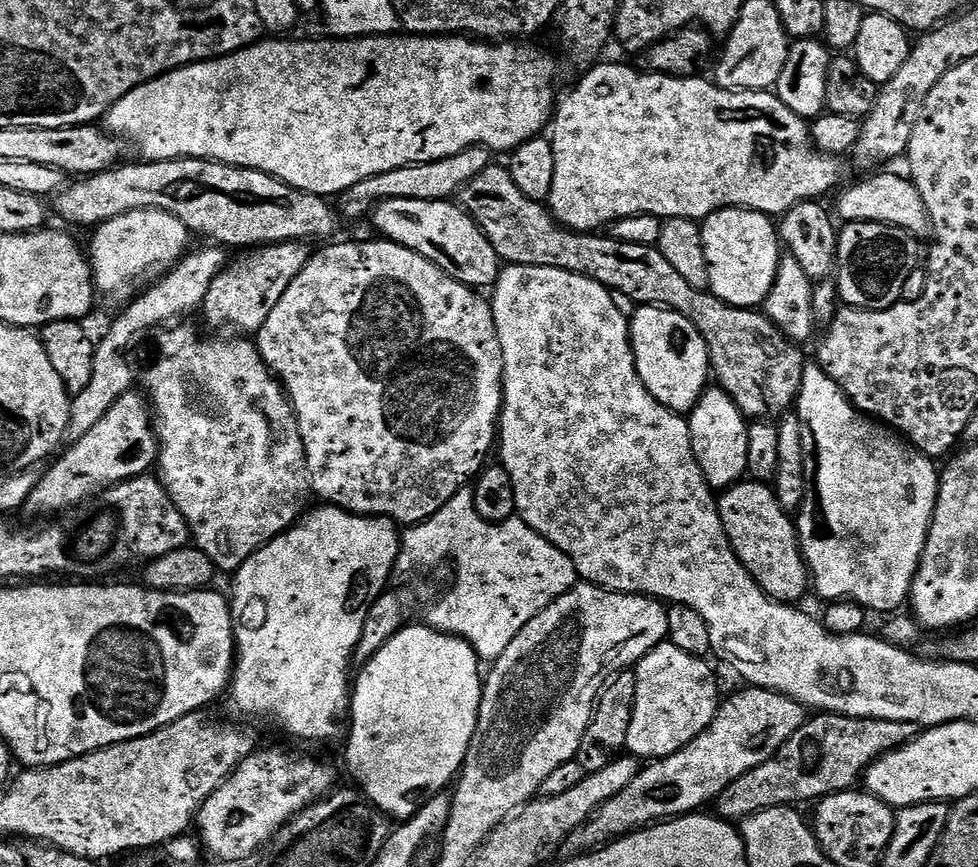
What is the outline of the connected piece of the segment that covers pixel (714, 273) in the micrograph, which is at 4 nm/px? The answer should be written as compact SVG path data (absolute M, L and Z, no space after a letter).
M724 208L703 221L704 249L710 270L708 291L735 308L759 309L774 286L782 255L782 241L773 217L748 208Z

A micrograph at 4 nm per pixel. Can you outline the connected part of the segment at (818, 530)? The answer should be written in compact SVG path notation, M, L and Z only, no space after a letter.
M808 362L804 366L804 377L800 393L796 396L795 411L800 418L800 426L804 430L804 473L806 474L806 494L800 507L795 513L794 523L796 532L800 535L800 549L804 555L804 563L808 565L808 575L814 592L824 599L824 602L839 602L850 600L860 605L865 610L873 608L876 612L895 613L909 603L912 595L912 583L928 541L928 531L932 525L932 515L936 509L936 499L940 493L940 472L935 468L933 461L924 453L913 448L905 437L897 434L893 429L875 421L870 416L858 411L848 400L847 394L830 379L819 363Z

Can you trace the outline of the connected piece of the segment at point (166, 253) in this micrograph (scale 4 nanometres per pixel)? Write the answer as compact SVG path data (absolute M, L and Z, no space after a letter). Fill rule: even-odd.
M143 208L110 218L105 224L99 225L91 236L92 278L97 293L105 292L108 296L126 291L143 272L148 272L151 268L176 264L184 256L190 239L185 224L178 222L174 214L166 214L157 208Z

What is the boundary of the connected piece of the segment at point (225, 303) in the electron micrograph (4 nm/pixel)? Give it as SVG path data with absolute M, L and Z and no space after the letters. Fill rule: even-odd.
M304 242L260 246L251 254L241 255L244 257L233 268L232 265L225 267L214 282L210 282L202 305L205 322L212 328L237 328L240 334L259 332L266 318L270 318L270 310L278 306L278 298L286 294L286 286L290 286L306 266L309 255L309 245Z

